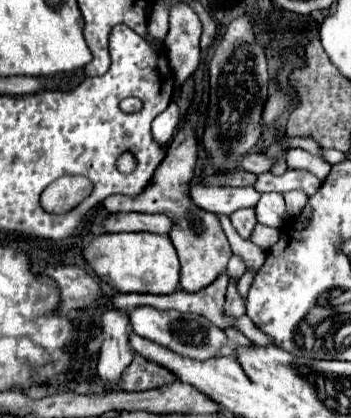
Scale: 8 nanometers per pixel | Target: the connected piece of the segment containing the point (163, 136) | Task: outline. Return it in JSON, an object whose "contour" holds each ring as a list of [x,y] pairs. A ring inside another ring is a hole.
{"contour":[[[172,101],[168,105],[166,111],[162,111],[154,123],[152,123],[152,137],[154,141],[164,147],[170,139],[172,139],[172,133],[174,133],[174,127],[178,125],[178,105]]]}

